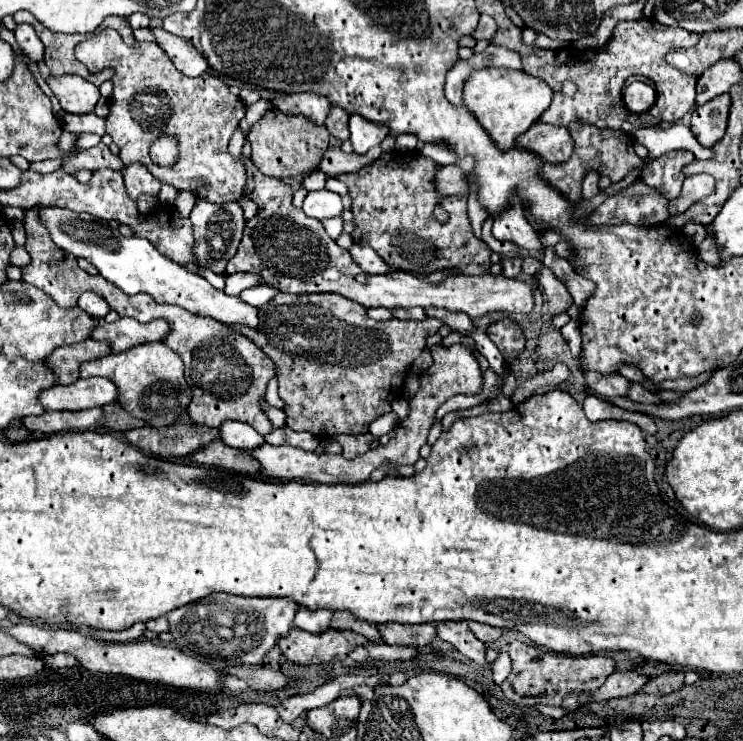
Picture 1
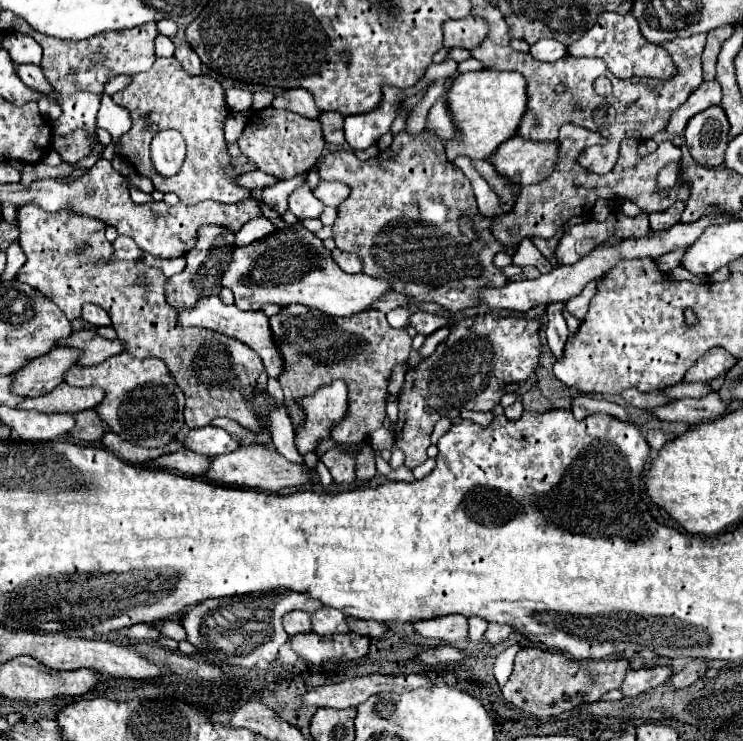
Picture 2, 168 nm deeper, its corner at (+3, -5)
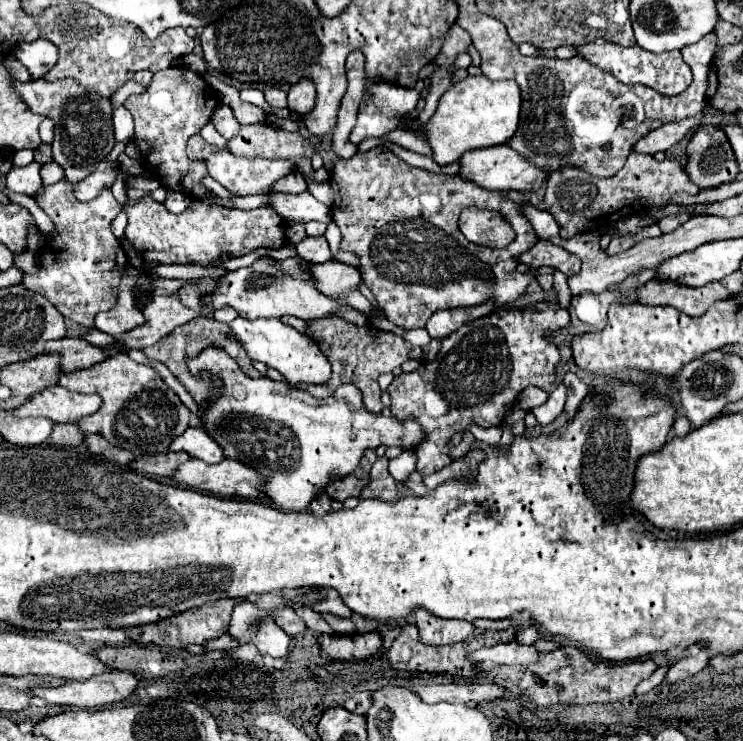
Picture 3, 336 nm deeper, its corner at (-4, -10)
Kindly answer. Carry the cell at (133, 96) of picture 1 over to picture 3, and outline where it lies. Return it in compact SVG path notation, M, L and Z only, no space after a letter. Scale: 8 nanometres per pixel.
M172 65L164 71L154 73L154 79L148 89L140 95L128 97L128 101L124 103L136 123L134 143L140 149L144 161L148 163L148 167L144 169L156 173L162 187L180 191L190 199L204 203L212 203L212 191L202 185L202 179L208 177L206 163L188 161L184 173L184 147L190 135L200 133L200 129L212 121L218 103L218 95L214 93L214 89L208 87L204 77L182 65Z

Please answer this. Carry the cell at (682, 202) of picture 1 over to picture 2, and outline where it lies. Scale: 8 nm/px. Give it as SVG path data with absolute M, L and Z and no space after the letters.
M675 202L673 206L669 206L663 212L651 212L649 214L649 222L651 222L651 230L667 230L673 224L677 224L681 220L681 212L685 210L685 202Z

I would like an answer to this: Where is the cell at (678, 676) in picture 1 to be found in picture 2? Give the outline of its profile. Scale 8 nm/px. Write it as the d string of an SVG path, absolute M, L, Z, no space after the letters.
M701 658L691 660L681 672L677 672L677 674L669 680L669 684L671 684L673 688L685 688L685 686L693 684L695 680L699 680L701 676L705 676L705 672L707 672L709 668L711 668L711 662L709 662L709 660L701 660Z

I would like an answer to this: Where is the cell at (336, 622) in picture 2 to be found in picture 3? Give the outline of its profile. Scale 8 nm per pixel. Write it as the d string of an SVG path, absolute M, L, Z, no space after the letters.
M294 607L294 611L304 619L304 623L308 625L308 629L316 631L316 633L328 633L328 635L334 635L332 627L322 619L322 615L318 615L316 611L308 609L308 607Z

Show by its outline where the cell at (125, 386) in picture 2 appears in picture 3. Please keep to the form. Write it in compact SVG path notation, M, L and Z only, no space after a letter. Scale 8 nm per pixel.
M126 353L110 355L104 363L98 363L90 369L66 373L58 381L58 385L76 393L98 393L102 397L102 407L98 409L98 413L80 419L80 429L84 433L102 435L114 445L120 445L128 451L136 451L136 455L170 451L172 439L182 435L190 427L190 409L180 401L176 393L168 389L160 373L148 365L134 363Z

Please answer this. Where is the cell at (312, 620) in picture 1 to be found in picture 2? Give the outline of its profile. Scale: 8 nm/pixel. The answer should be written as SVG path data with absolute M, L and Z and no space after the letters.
M289 612L283 616L283 628L289 636L295 636L299 632L311 632L311 614L309 612Z

